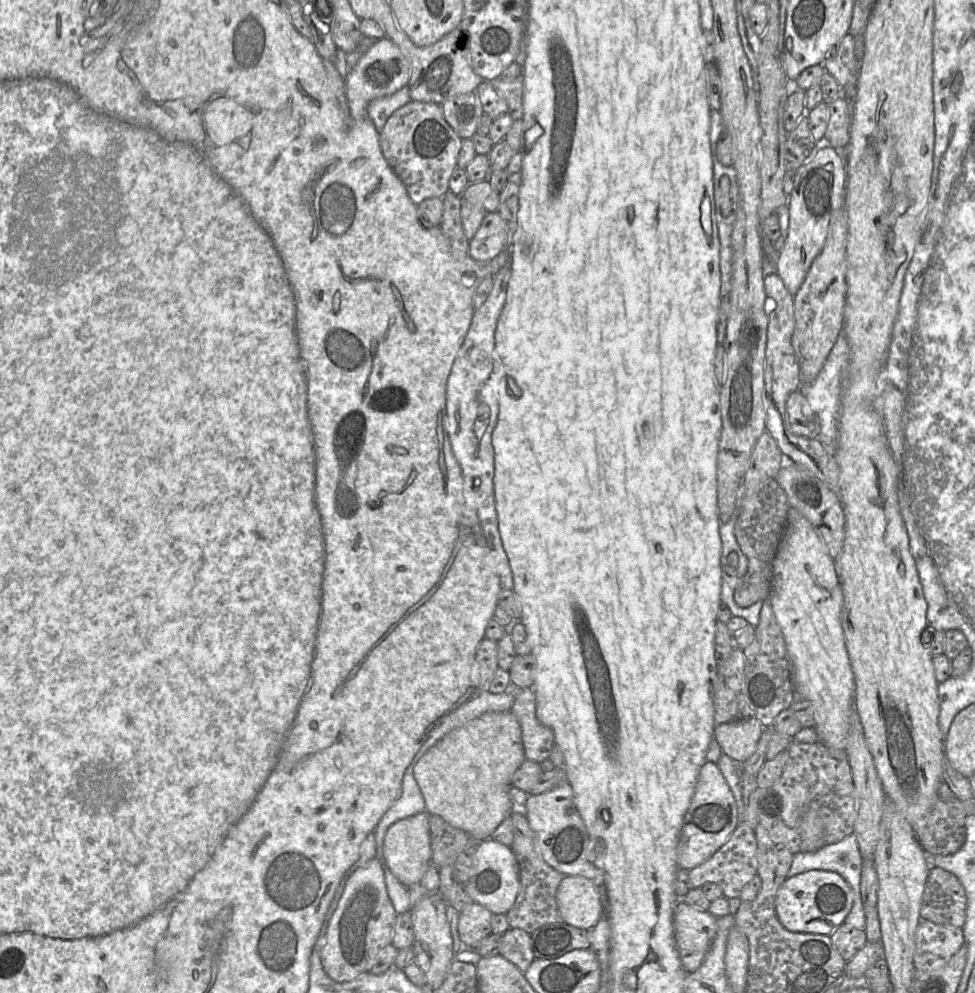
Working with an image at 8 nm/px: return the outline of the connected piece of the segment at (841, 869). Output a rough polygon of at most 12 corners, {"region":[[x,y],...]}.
{"region":[[854,835],[814,852],[793,855],[788,877],[835,872],[850,886],[853,906],[844,924],[865,931],[861,858]]}

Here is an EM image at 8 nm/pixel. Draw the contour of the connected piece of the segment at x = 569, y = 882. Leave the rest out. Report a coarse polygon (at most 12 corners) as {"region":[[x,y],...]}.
{"region":[[564,876],[563,922],[589,930],[605,917],[602,885]]}

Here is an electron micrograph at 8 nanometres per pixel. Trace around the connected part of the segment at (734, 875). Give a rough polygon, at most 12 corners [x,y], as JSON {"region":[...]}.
{"region":[[742,820],[689,871],[692,889],[715,883],[738,898],[758,874],[755,832]]}

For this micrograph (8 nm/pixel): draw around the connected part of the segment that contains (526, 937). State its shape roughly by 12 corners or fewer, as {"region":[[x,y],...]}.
{"region":[[511,927],[497,954],[523,974],[536,958],[530,934]]}

